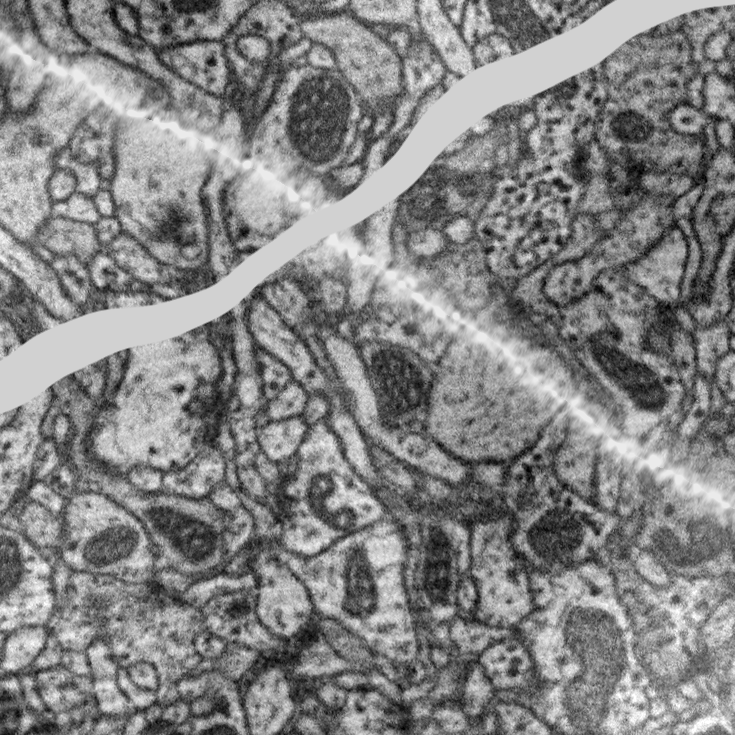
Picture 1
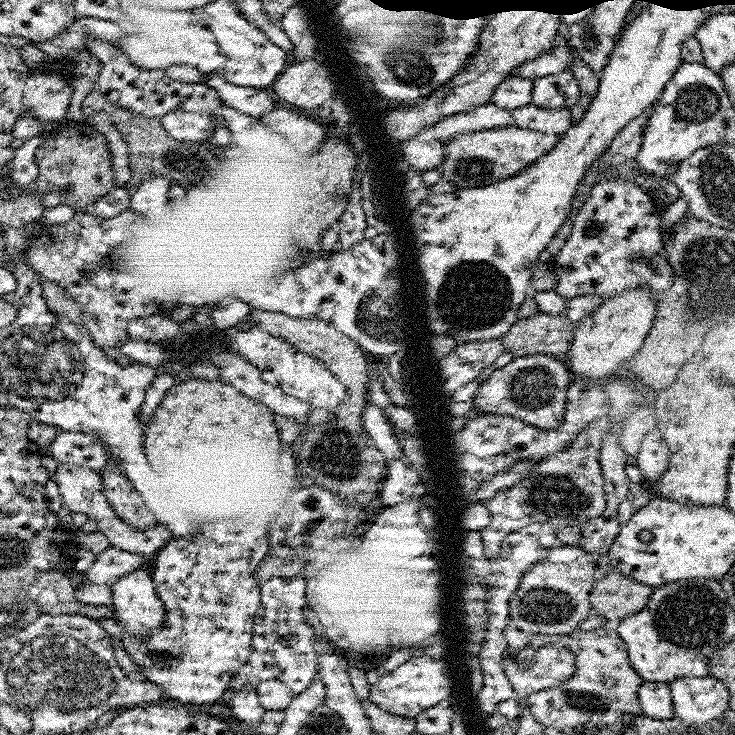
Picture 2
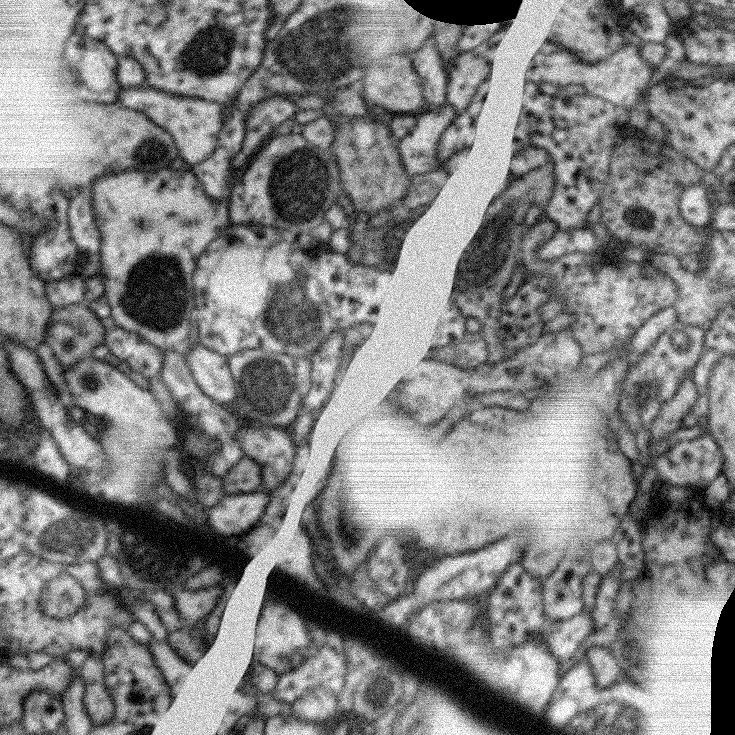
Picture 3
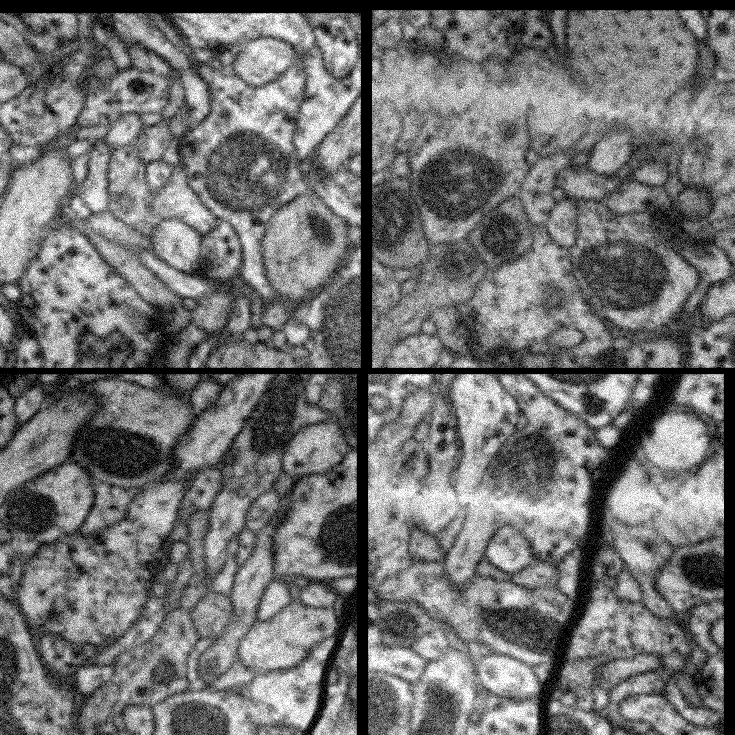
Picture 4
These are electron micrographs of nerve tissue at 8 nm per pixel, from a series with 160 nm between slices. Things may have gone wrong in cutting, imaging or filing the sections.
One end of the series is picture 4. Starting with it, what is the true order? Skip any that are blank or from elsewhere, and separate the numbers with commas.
4, 2, 3, 1

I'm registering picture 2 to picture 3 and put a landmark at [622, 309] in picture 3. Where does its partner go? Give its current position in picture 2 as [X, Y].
[75, 281]

